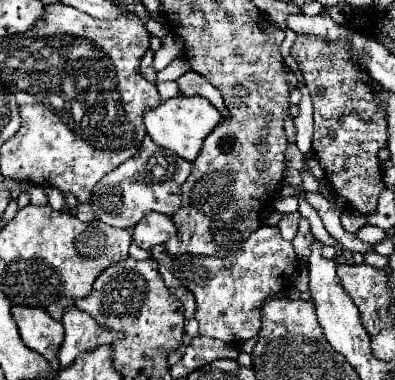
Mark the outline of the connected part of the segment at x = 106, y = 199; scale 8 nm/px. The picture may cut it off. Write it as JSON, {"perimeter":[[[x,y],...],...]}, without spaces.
{"perimeter":[[[151,137],[143,139],[141,151],[137,151],[123,165],[107,173],[93,189],[91,209],[95,217],[111,227],[133,227],[147,211],[159,211],[173,215],[181,207],[181,185],[189,177],[191,163],[171,151],[161,151]]]}

